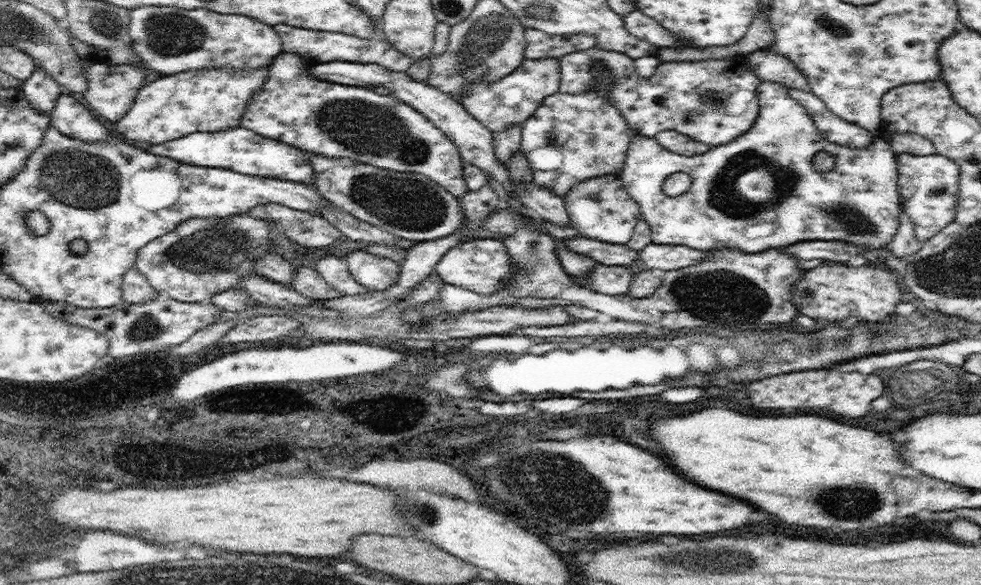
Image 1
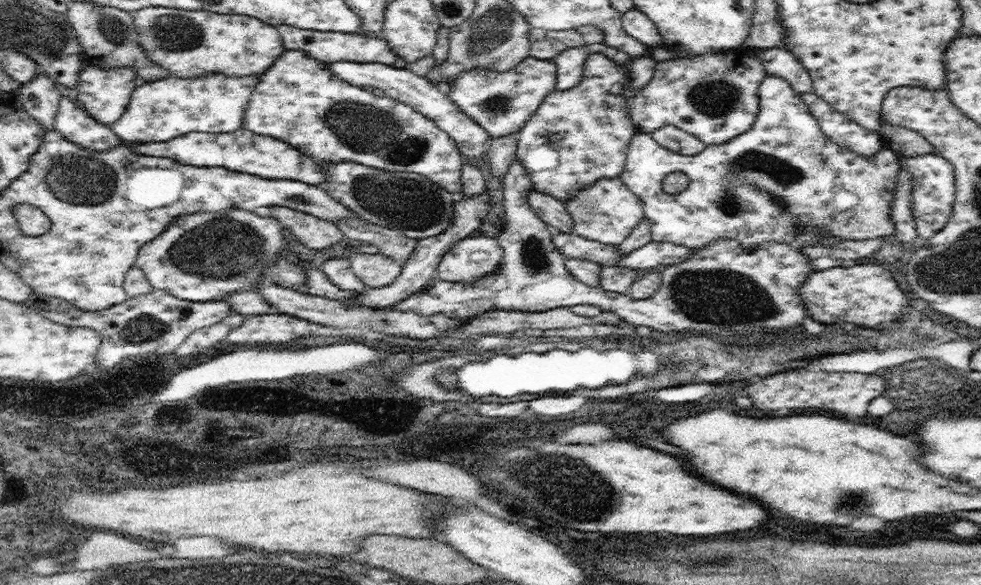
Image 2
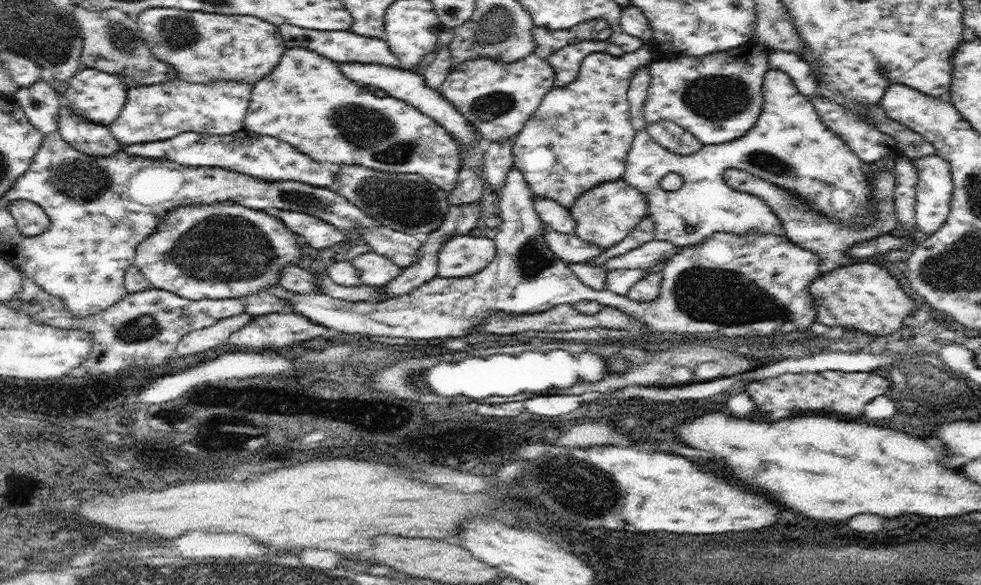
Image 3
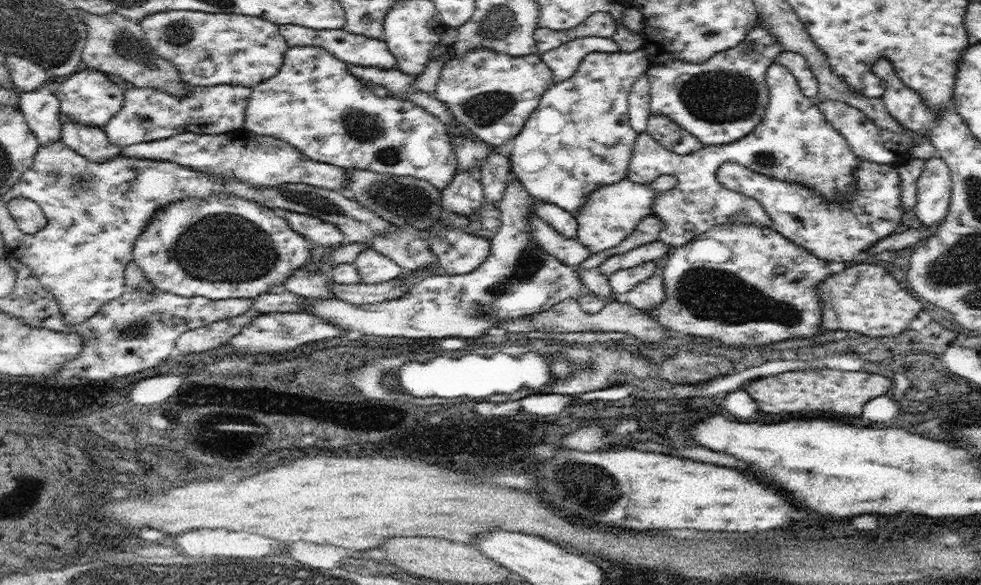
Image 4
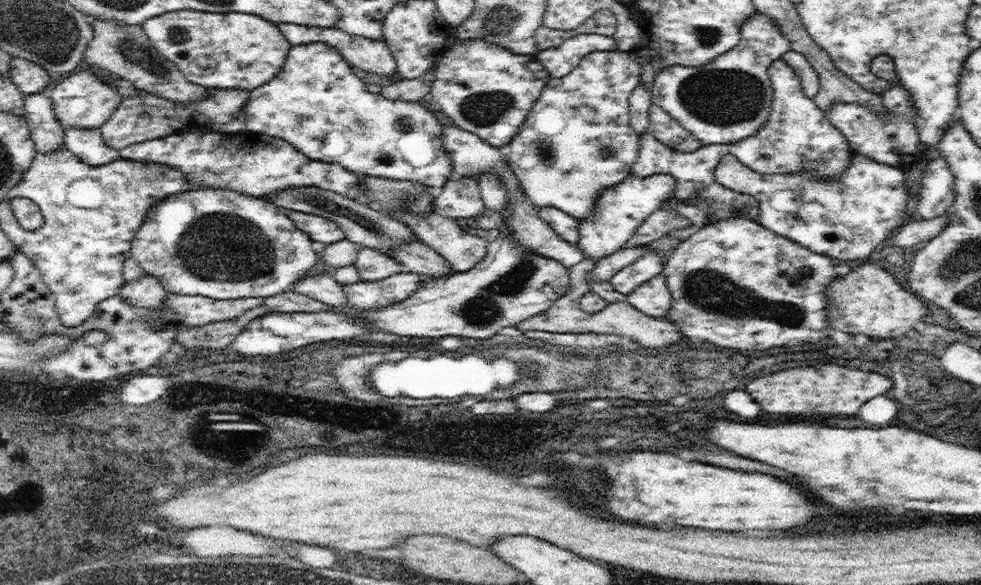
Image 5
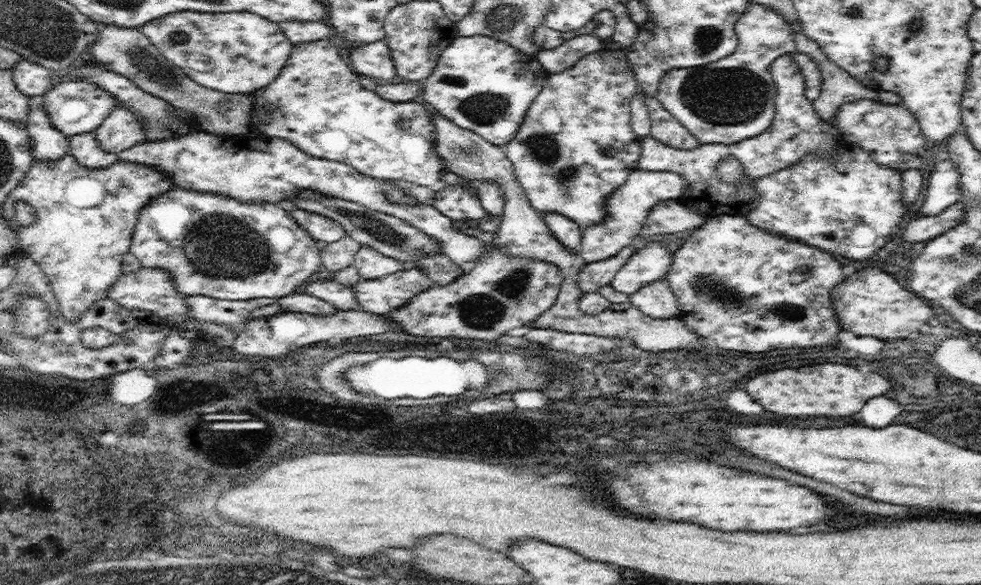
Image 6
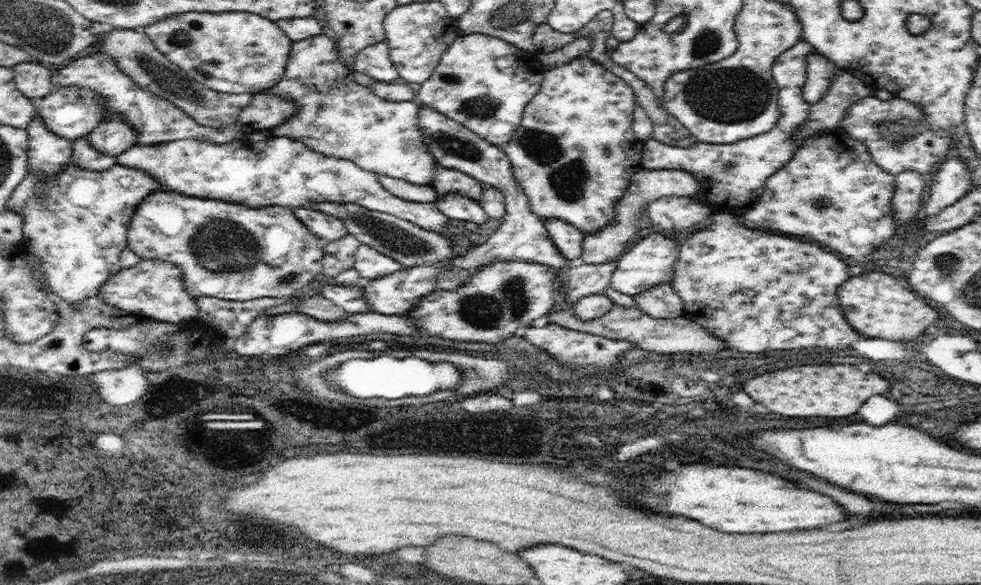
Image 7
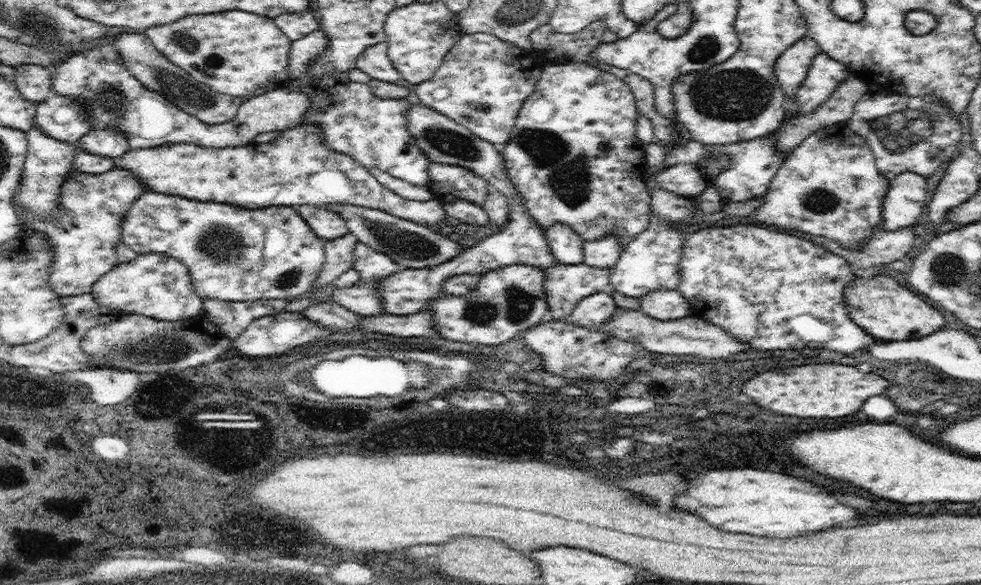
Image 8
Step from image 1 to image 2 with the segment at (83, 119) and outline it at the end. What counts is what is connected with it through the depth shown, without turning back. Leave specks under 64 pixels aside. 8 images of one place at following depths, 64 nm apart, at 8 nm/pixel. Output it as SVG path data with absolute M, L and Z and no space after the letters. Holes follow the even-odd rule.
M68 97L60 99L53 128L63 134L66 140L91 151L106 152L122 142L109 125L102 124L87 115Z

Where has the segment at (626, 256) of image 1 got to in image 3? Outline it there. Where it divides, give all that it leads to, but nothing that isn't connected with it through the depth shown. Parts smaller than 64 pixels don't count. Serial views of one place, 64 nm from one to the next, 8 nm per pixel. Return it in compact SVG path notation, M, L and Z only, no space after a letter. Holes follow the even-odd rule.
M545 226L546 246L560 260L567 263L586 263L594 260L602 254L604 248L598 248L596 244L588 244L582 240L575 232L572 234L562 234Z

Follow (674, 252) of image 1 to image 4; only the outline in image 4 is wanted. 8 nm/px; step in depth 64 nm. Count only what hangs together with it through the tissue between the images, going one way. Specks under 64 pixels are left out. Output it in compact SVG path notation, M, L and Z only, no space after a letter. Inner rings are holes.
M654 241L650 244L638 246L638 248L629 250L628 252L609 256L598 267L602 271L602 274L605 274L609 278L617 270L634 268L634 266L640 264L652 262L659 265L674 249L668 245L662 241Z

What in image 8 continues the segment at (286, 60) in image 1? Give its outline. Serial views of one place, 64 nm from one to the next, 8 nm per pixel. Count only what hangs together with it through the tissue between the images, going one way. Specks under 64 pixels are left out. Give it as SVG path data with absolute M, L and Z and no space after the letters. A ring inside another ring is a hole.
M322 29L315 30L310 35L294 40L289 50L289 79L284 86L289 86L291 90L301 90L310 97L310 108L306 110L306 114L301 118L298 125L303 122L311 122L317 124L323 130L323 142L332 150L347 154L357 160L362 166L368 168L379 168L384 172L390 173L396 178L405 180L407 183L418 185L426 185L430 180L428 164L431 161L422 152L419 144L415 141L415 136L407 127L407 114L413 98L380 98L376 96L368 83L352 82L348 79L347 72L334 71L329 75L322 75L319 79L311 79L309 77L309 68L311 62L322 54L328 48L328 36L322 32Z

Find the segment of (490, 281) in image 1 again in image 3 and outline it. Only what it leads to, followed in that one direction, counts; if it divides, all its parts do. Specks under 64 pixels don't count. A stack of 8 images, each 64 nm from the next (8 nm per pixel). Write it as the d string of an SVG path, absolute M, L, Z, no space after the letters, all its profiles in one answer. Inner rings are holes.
M472 234L451 236L438 253L437 276L460 277L474 276L494 260L497 250L495 240L489 237Z

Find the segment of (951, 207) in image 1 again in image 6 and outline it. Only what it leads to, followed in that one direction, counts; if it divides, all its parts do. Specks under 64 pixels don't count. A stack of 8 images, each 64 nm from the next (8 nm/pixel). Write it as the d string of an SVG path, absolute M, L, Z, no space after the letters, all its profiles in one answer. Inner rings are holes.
M941 160L930 171L928 186L921 211L924 216L938 216L961 199L960 172L954 163Z

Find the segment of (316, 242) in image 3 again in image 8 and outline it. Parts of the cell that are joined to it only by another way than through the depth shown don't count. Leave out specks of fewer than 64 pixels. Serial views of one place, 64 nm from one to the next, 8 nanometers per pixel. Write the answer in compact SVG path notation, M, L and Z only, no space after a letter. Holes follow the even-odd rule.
M304 204L298 205L295 209L316 233L316 236L325 241L334 240L336 237L349 233L346 221L337 212L326 208L325 205L316 207Z

